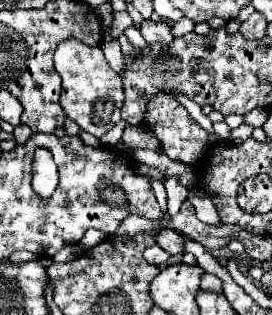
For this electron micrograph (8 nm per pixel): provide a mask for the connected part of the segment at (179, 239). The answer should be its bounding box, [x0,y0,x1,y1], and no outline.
[158,230,184,254]

